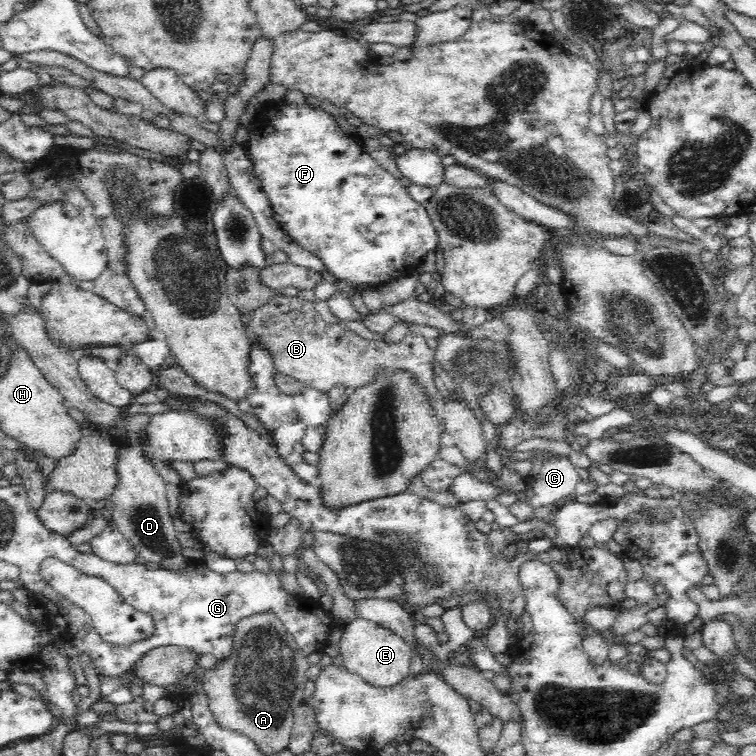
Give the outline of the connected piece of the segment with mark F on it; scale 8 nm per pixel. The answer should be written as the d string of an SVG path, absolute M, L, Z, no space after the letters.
M283 101L272 102L264 108L264 111L258 116L258 124L250 126L249 134L252 138L248 142L247 151L253 162L253 173L261 182L262 192L267 196L270 203L272 217L275 224L285 235L287 240L298 245L298 248L306 250L308 253L314 254L317 258L326 264L327 270L337 279L336 294L327 300L330 311L342 320L361 320L358 310L353 306L351 298L355 294L359 294L359 287L362 289L382 287L398 279L401 274L408 270L413 270L420 265L423 257L429 251L435 251L439 243L439 234L432 224L428 211L423 203L414 201L408 193L408 188L395 178L388 170L385 170L380 164L370 156L360 143L360 138L349 136L338 126L335 117L328 113L322 106L314 108L310 104L286 104Z

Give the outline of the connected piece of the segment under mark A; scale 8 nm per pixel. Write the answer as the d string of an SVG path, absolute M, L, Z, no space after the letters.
M268 612L266 614L256 614L256 616L250 616L250 618L244 618L244 620L236 624L236 634L234 634L234 648L232 654L230 654L228 658L219 660L214 666L206 669L200 682L203 693L207 696L207 706L211 710L218 725L223 730L239 732L240 735L246 736L246 738L254 742L254 745L256 745L260 752L272 754L272 752L280 752L280 750L286 750L288 748L291 728L293 726L293 712L299 704L304 702L302 691L306 686L306 682L308 682L306 670L308 670L310 666L311 664L307 661L307 654L298 647L294 642L294 639L285 631L283 624L271 612Z

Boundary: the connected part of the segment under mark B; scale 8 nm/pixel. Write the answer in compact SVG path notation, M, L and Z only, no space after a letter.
M274 296L266 304L258 305L250 310L248 314L243 314L244 318L248 318L244 322L244 333L248 340L257 342L265 352L269 352L271 361L275 369L280 374L288 375L299 382L306 391L322 390L328 392L336 386L336 384L344 384L349 391L356 390L358 386L364 386L366 382L370 382L371 376L380 367L404 367L408 371L412 371L416 375L416 381L425 386L433 403L437 400L434 396L438 392L438 388L434 385L433 374L431 371L431 360L434 359L435 349L428 347L424 339L418 337L411 338L410 335L401 342L392 342L388 344L384 340L365 340L344 328L343 325L330 324L326 322L314 308L315 302L310 300L300 300L296 296Z

